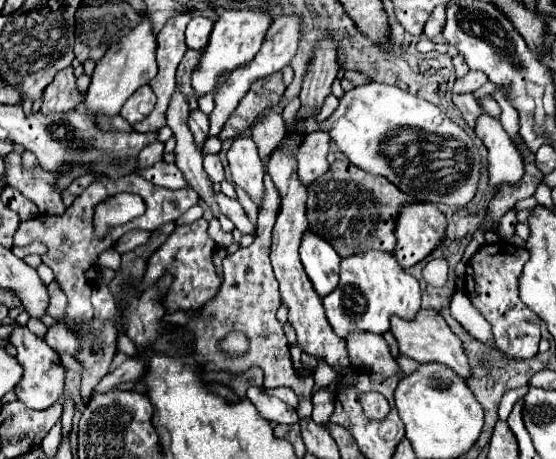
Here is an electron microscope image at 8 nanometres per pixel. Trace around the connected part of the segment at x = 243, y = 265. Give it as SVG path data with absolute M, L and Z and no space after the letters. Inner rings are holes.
M265 175L265 199L259 209L259 221L257 221L257 239L245 247L235 251L233 255L223 257L223 285L221 285L221 295L213 299L213 303L207 303L203 307L203 317L197 321L191 321L185 325L185 331L191 331L195 335L195 351L197 351L197 361L205 365L205 369L221 369L229 373L243 373L251 365L257 365L265 371L265 387L291 387L299 399L311 397L313 393L313 371L305 369L299 373L293 367L293 359L289 353L289 341L283 333L281 323L277 321L275 313L277 307L281 305L281 295L279 295L279 285L271 269L271 259L269 259L269 235L273 229L273 219L277 215L277 191L273 191L273 183L269 183L269 175ZM233 333L245 333L249 341L249 349L243 355L229 357L221 349L221 341Z

